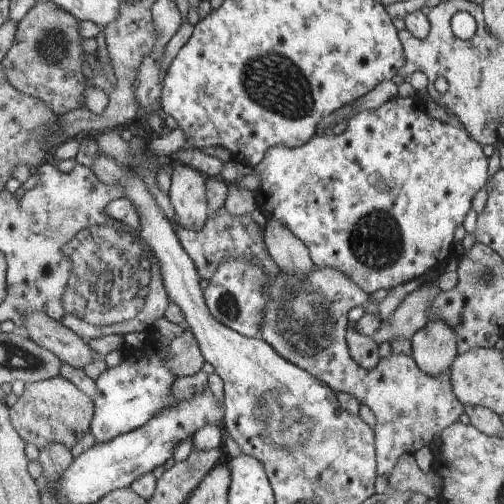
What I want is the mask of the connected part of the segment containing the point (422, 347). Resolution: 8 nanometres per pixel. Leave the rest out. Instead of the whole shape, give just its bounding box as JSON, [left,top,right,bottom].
[411,319,459,376]

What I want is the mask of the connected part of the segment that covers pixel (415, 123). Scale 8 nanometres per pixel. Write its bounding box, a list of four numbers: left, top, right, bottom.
[253,97,488,296]

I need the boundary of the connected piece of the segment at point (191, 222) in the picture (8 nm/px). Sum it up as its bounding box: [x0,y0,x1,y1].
[169,163,209,230]

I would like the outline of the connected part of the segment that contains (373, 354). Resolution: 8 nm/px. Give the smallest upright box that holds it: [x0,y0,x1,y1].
[346,322,381,369]

